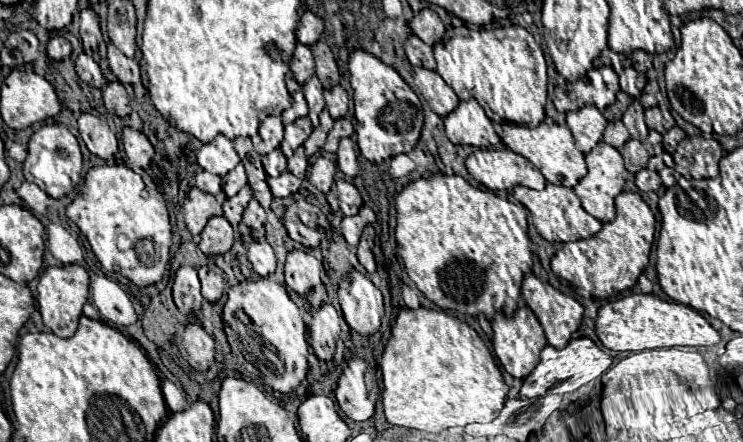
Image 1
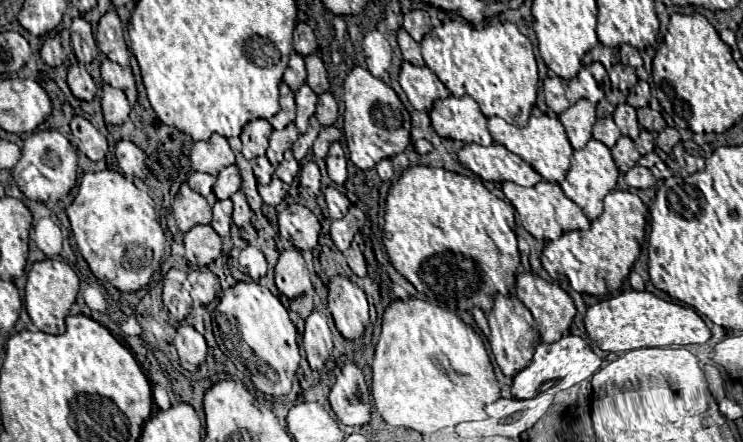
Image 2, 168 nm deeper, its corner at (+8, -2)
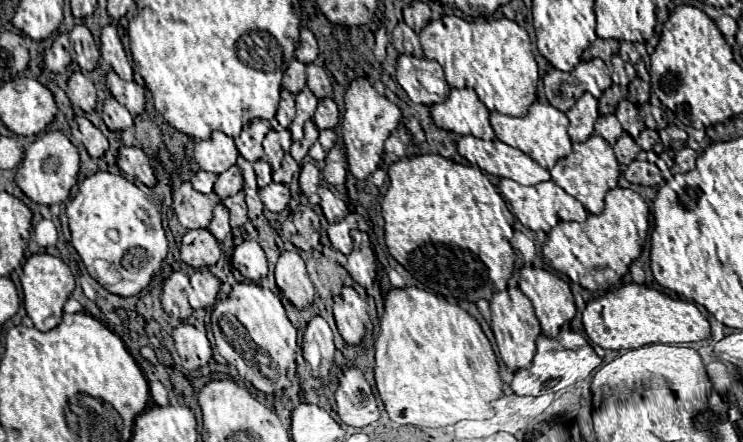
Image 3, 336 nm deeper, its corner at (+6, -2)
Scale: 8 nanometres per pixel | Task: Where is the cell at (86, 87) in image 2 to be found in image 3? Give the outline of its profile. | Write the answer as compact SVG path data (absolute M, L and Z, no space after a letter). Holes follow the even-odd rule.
M75 72L69 78L69 82L67 82L67 96L69 96L71 104L77 106L77 108L81 108L83 112L91 112L95 108L95 104L97 104L95 86L81 72Z

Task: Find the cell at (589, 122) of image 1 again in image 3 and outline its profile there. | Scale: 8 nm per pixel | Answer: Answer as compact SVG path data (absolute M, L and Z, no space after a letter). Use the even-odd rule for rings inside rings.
M585 92L571 110L567 110L569 118L569 136L573 142L583 142L593 134L593 124L599 118L597 100Z

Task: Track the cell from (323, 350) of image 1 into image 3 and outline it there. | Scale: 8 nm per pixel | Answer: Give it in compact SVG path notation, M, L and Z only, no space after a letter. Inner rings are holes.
M313 316L303 332L303 358L315 378L325 378L334 364L334 335L321 316Z

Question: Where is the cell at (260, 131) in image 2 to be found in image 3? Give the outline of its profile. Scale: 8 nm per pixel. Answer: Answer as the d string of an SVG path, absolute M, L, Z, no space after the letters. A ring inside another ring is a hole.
M251 120L249 124L243 126L243 132L241 132L241 136L235 140L235 142L237 142L235 146L237 146L239 154L241 154L245 160L255 162L255 160L259 160L259 158L263 156L263 146L261 146L261 142L263 142L265 134L269 132L269 128L271 128L271 124L269 124L267 120Z

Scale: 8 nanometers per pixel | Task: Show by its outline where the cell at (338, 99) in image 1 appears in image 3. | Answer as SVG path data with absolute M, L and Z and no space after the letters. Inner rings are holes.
M321 98L321 100L319 100L319 106L317 106L317 110L315 110L313 122L315 122L315 126L317 126L319 130L335 128L337 122L339 122L337 104L335 104L331 98Z

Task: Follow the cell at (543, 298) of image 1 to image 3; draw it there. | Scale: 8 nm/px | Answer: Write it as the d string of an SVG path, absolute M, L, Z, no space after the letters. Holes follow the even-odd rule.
M533 266L519 270L519 288L531 300L545 336L555 338L559 328L575 316L571 288L559 276Z

